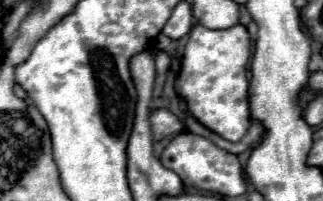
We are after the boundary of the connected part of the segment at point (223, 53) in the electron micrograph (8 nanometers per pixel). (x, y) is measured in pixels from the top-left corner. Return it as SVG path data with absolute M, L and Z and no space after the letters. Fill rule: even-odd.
M196 24L190 30L174 90L188 106L188 112L210 132L228 142L238 142L250 126L246 62L250 60L250 38L242 24L228 30L208 30Z

